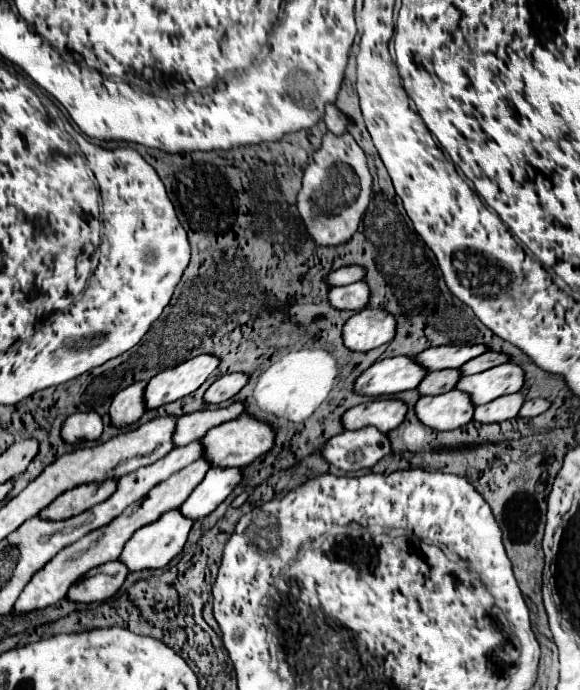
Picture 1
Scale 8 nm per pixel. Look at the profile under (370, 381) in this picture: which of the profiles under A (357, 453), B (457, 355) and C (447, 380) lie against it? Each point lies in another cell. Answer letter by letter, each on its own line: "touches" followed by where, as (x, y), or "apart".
A: apart
B: touches (420, 364)
C: touches (423, 379)

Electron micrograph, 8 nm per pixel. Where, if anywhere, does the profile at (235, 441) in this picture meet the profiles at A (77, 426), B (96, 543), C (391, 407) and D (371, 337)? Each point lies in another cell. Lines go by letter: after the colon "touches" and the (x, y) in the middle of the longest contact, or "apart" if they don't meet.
A: apart
B: touches (208, 460)
C: apart
D: apart

